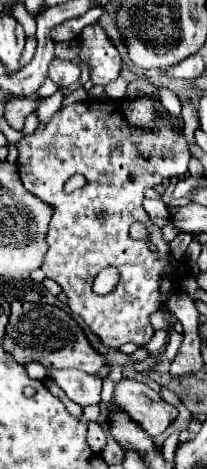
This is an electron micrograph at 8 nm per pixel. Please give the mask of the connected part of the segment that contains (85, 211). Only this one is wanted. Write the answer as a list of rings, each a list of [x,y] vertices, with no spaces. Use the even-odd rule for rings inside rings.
[[[147,95],[135,99],[103,99],[103,101],[87,99],[87,103],[75,103],[63,107],[59,113],[53,115],[49,125],[37,127],[29,137],[17,143],[19,147],[17,167],[23,187],[31,191],[31,195],[53,207],[49,231],[45,237],[47,253],[43,257],[41,269],[45,277],[59,283],[59,287],[67,295],[69,309],[81,315],[87,327],[93,333],[97,333],[103,345],[107,347],[117,349],[129,341],[135,345],[147,345],[155,335],[149,317],[151,313],[161,309],[161,305],[169,297],[169,293],[161,291],[163,273],[167,273],[171,283],[179,283],[183,277],[189,275],[187,257],[171,257],[171,247],[163,239],[161,229],[151,221],[151,217],[143,209],[143,199],[147,189],[161,185],[163,179],[181,177],[187,171],[191,151],[185,135],[177,131],[177,123],[179,119],[175,115],[159,113],[157,101]],[[77,173],[85,175],[89,185],[79,191],[65,193],[63,191],[65,181]],[[101,211],[107,211],[105,219],[97,219]],[[135,221],[147,225],[149,241],[135,241],[129,237],[129,227]],[[103,267],[117,267],[121,273],[121,281],[117,289],[111,291],[109,295],[97,295],[93,291],[93,279]]]

